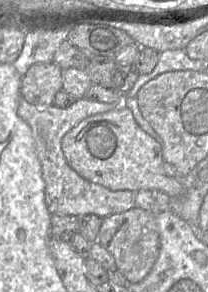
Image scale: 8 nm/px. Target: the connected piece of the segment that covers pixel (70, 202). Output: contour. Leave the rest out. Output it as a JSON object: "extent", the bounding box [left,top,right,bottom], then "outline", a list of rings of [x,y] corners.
{"extent":[17,95,136,218],"outline":[[[21,95],[17,112],[32,130],[37,155],[42,166],[42,175],[45,181],[45,201],[50,214],[76,217],[94,214],[100,218],[105,218],[136,207],[136,192],[113,191],[84,179],[67,163],[62,150],[63,137],[82,120],[114,110],[121,105],[97,102],[84,97],[76,100],[68,108],[60,108],[53,104],[45,109],[39,109],[27,102]]]}

